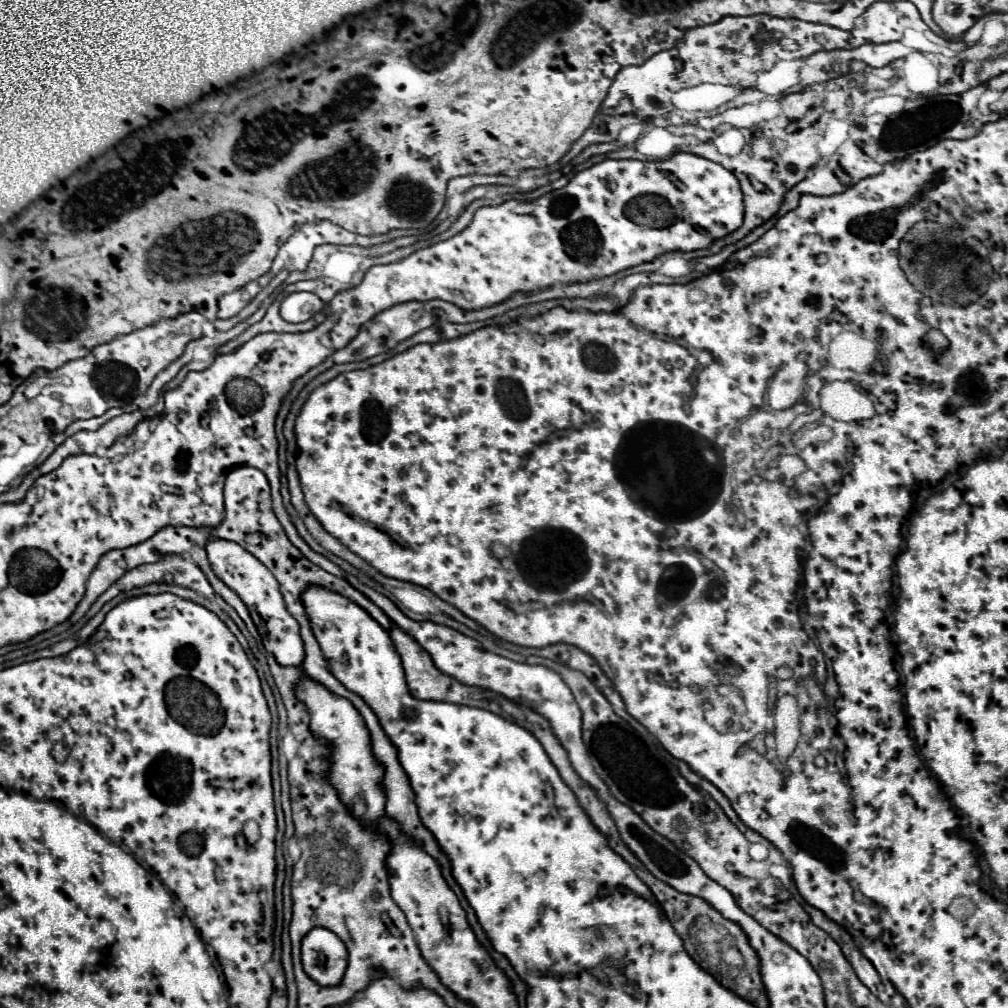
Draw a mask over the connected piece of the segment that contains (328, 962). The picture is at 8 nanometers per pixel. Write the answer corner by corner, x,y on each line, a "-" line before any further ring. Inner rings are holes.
313,928
301,942
301,960
305,972
321,986
339,984
347,968
347,948
327,928

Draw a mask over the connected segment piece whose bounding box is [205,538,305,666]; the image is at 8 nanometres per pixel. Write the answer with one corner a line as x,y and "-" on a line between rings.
215,538
215,540
207,542
205,550
207,550
207,556
209,556
213,572
233,592
237,592
239,598
247,604
250,616
262,638
265,650
271,652
281,666
299,666
299,664
303,664
305,648
303,648
303,640
299,636
299,622
287,612
279,583
271,572
261,562
257,562
255,556
251,556
245,548
241,548
235,542

